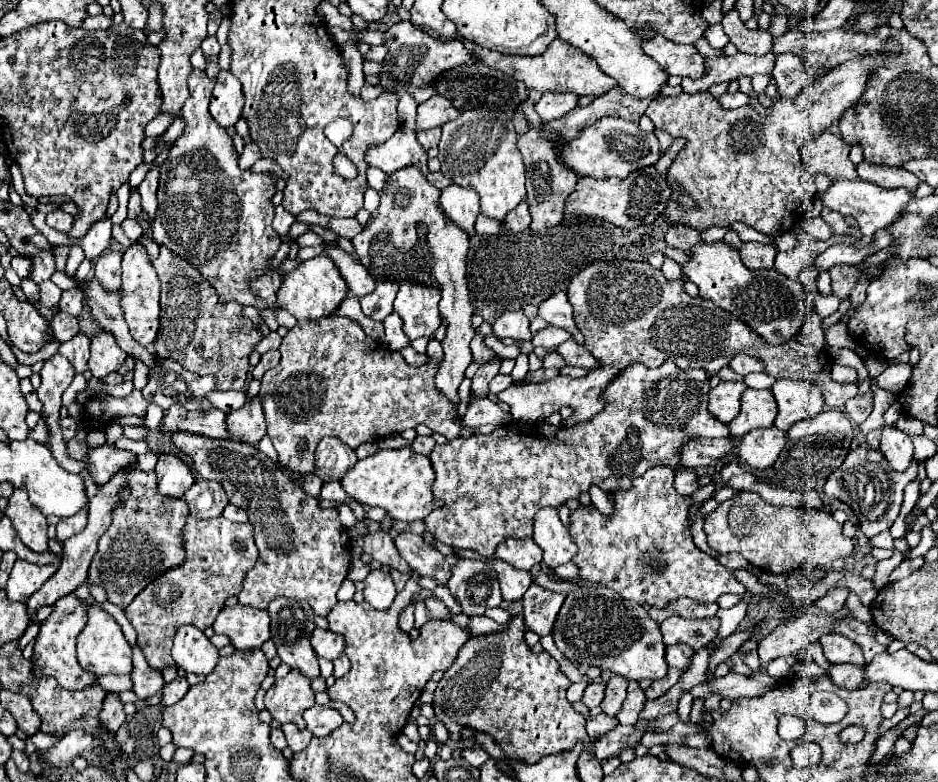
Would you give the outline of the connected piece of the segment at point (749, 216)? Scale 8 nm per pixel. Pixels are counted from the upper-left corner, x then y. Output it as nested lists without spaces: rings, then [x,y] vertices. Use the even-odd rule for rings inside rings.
[[[892,36],[886,38],[882,46],[884,46],[882,54],[864,54],[860,58],[852,58],[840,64],[838,68],[830,70],[824,78],[816,80],[814,86],[800,90],[796,98],[776,98],[774,104],[768,108],[770,114],[766,116],[756,112],[756,108],[750,104],[740,106],[736,110],[724,110],[718,98],[714,98],[710,92],[696,94],[682,92],[680,96],[672,98],[660,96],[658,100],[652,100],[650,106],[646,108],[646,116],[654,122],[654,128],[668,132],[672,138],[686,138],[686,146],[676,154],[670,170],[666,172],[666,182],[672,190],[672,196],[668,198],[664,210],[666,222],[684,224],[698,232],[704,232],[712,226],[726,228],[732,222],[742,222],[766,236],[780,236],[788,230],[794,230],[802,222],[802,218],[806,218],[806,212],[812,206],[812,198],[816,196],[814,176],[806,168],[802,168],[800,150],[808,140],[814,140],[824,130],[836,126],[842,114],[860,102],[862,94],[866,92],[870,74],[876,68],[876,62],[898,58],[902,48],[902,44]],[[682,194],[688,194],[696,202],[696,208],[684,210],[682,204],[678,202]]]

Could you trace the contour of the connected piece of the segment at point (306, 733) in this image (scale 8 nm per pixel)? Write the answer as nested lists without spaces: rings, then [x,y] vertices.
[[[282,724],[282,732],[286,734],[288,746],[292,748],[292,752],[300,752],[302,748],[306,748],[306,744],[312,738],[310,730],[298,730],[298,726],[294,724]]]

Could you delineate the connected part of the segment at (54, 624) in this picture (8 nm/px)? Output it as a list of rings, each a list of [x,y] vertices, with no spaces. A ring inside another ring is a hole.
[[[68,594],[68,596],[60,598],[54,606],[54,612],[40,626],[40,632],[36,638],[34,658],[38,662],[38,674],[54,676],[58,680],[58,684],[64,686],[66,690],[80,690],[82,686],[94,684],[94,678],[96,678],[94,674],[82,670],[76,660],[76,636],[86,626],[88,608],[90,608],[90,604],[76,598],[76,594]]]

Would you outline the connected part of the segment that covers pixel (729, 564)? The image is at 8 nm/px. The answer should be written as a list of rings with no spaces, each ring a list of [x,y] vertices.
[[[720,554],[718,556],[718,562],[724,564],[728,570],[736,570],[736,568],[746,568],[748,566],[748,560],[742,558],[740,554]]]

